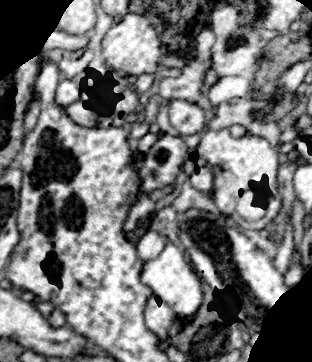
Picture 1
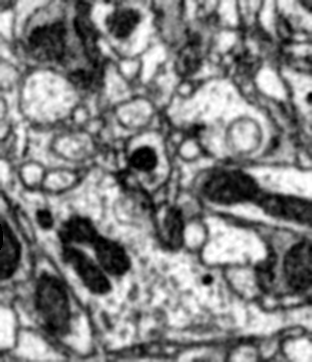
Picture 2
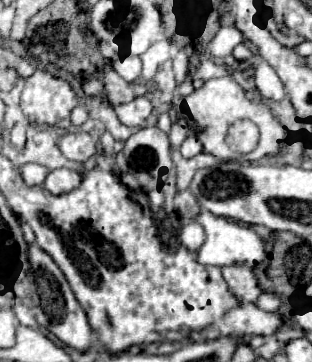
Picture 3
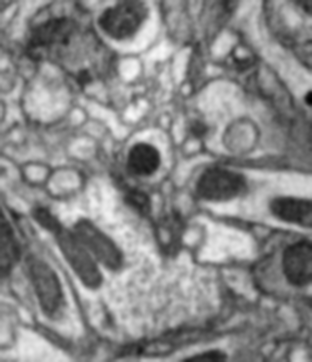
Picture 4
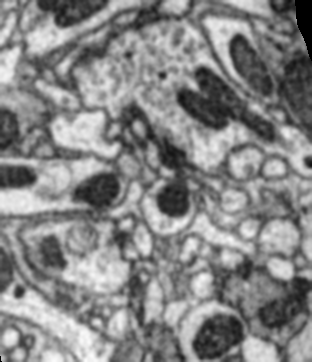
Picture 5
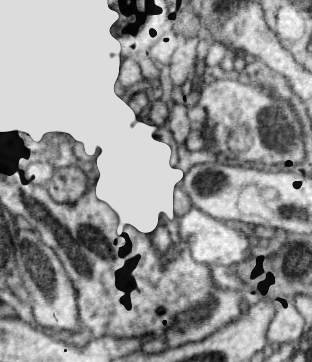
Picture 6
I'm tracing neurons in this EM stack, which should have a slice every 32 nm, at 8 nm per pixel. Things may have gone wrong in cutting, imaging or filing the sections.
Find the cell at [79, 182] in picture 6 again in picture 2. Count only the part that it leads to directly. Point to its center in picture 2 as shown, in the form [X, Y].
[56, 181]

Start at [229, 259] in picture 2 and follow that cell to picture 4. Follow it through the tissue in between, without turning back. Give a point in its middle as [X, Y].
[222, 243]

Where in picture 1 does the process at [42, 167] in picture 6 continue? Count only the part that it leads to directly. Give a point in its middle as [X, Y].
[67, 92]

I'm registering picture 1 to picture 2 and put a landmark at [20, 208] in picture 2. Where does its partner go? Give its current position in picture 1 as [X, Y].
[36, 111]

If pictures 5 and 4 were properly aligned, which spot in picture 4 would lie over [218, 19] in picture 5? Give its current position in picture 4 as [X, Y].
[66, 329]

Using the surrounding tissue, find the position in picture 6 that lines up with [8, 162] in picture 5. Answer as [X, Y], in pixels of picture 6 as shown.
[298, 226]

